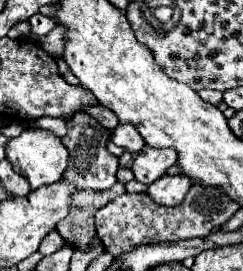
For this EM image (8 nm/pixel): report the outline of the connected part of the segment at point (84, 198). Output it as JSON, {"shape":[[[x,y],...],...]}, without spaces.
{"shape":[[[116,182],[112,188],[102,192],[80,190],[72,194],[72,208],[64,220],[56,224],[58,234],[70,242],[74,248],[86,250],[90,240],[96,236],[94,232],[94,214],[106,206],[116,196],[124,194],[124,184]]]}

